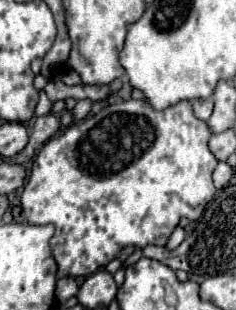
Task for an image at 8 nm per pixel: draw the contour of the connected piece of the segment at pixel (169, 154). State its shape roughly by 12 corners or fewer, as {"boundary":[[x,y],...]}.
{"boundary":[[124,100],[38,152],[58,278],[166,246],[214,200],[186,100]]}

